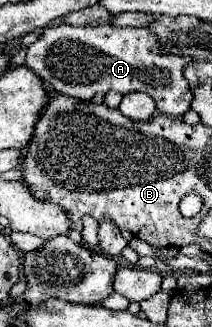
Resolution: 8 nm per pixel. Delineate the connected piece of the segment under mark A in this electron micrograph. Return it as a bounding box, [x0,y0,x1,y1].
[26,25,192,117]

